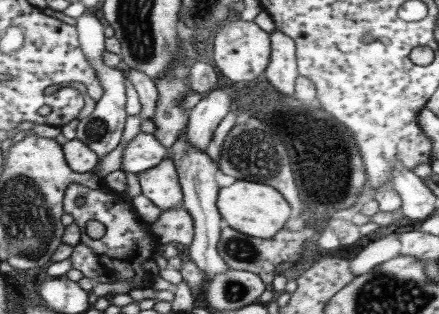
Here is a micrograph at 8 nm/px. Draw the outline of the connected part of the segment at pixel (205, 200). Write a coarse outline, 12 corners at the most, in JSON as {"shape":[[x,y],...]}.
{"shape":[[189,146],[171,147],[182,208],[193,218],[187,254],[204,283],[227,272],[217,254],[217,163]]}

